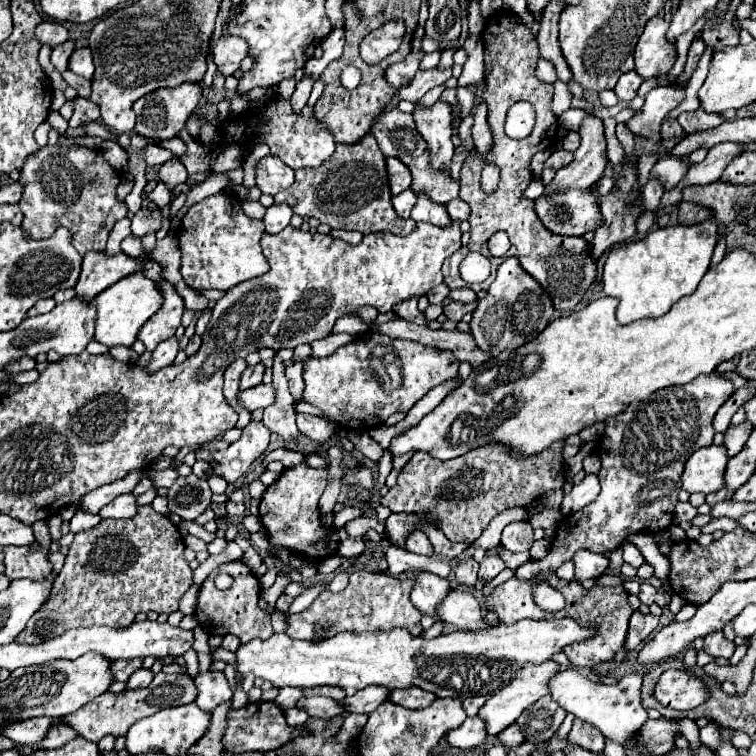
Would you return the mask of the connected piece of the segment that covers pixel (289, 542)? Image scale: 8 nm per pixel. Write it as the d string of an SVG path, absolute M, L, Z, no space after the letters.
M305 464L301 466L293 466L283 470L283 474L279 476L279 480L269 486L261 498L261 506L259 506L259 516L263 526L267 528L271 542L277 546L283 546L287 550L293 550L305 558L313 558L313 560L321 560L325 556L331 556L337 550L339 538L333 532L333 528L325 528L319 518L319 498L325 490L327 484L327 470L321 468L309 468Z

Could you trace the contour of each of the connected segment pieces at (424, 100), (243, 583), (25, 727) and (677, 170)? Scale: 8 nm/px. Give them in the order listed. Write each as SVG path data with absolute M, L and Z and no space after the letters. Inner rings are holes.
M444 85L434 87L433 89L429 90L425 96L423 96L417 103L417 107L430 107L432 106L437 100L439 100L441 94L446 89Z
M241 560L227 562L227 564L221 564L219 568L215 568L201 584L199 600L197 600L197 608L195 608L195 618L199 620L199 626L211 636L235 634L241 642L249 642L253 638L265 640L265 638L271 638L275 632L273 632L269 614L259 608L259 598L261 598L261 584L259 584L259 578L249 570L249 566L243 564ZM219 572L229 572L235 578L235 584L229 590L215 588L213 578Z
M41 716L37 720L25 720L21 724L13 724L13 728L5 728L5 732L1 732L1 734L11 738L19 746L39 744L47 736L51 724L53 724L53 720L49 720L47 716Z
M665 156L665 158L661 158L661 160L653 166L651 176L657 176L659 180L663 180L665 190L669 190L669 188L673 188L673 186L681 180L681 176L687 172L687 168L689 168L689 164L681 164L679 158L675 158L675 156Z

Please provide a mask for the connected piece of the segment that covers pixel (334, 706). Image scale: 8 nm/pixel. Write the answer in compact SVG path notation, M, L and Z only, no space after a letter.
M313 696L313 698L301 698L297 702L299 708L307 710L311 716L319 716L319 718L333 718L333 716L345 716L347 708L331 698L321 698L321 696Z

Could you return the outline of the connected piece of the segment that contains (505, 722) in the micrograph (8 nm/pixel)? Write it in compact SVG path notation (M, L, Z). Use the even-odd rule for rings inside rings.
M547 660L545 664L539 664L539 666L531 666L529 668L521 668L521 672L517 672L517 676L505 686L501 688L499 692L495 692L485 704L483 708L479 710L479 716L487 722L487 728L489 728L489 734L495 736L499 734L501 730L505 730L509 724L513 724L521 712L525 708L529 708L531 704L535 704L541 696L547 696L551 694L549 692L549 680L553 680L555 676L559 674L559 664L553 662L553 660Z

